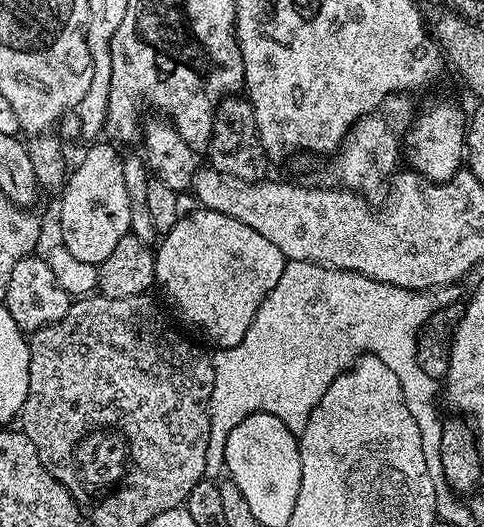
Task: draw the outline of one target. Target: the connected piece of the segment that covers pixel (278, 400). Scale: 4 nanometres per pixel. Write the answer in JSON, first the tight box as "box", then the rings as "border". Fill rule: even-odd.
{"box":[212,260,447,490],"border":[[[286,260],[283,266],[283,274],[280,280],[276,282],[276,286],[272,287],[271,292],[264,298],[263,304],[256,310],[255,317],[252,318],[251,325],[244,334],[244,338],[236,346],[224,348],[213,353],[214,376],[224,376],[224,386],[213,386],[212,396],[218,396],[218,400],[214,400],[214,412],[218,412],[218,416],[214,416],[214,424],[218,424],[218,428],[226,428],[227,434],[232,434],[230,424],[234,424],[234,420],[242,420],[245,416],[256,412],[267,412],[268,414],[276,414],[276,418],[280,418],[288,426],[288,430],[292,430],[295,434],[300,434],[308,426],[308,418],[314,412],[314,408],[320,402],[320,398],[324,398],[324,390],[328,390],[328,386],[332,386],[332,382],[345,372],[347,368],[353,365],[354,361],[360,356],[367,354],[380,358],[380,362],[384,362],[388,366],[388,370],[392,370],[396,374],[396,378],[400,378],[400,390],[404,390],[404,402],[408,406],[408,410],[412,410],[412,418],[416,418],[416,422],[420,426],[420,446],[424,446],[424,462],[428,470],[428,478],[432,478],[432,486],[439,490],[447,487],[444,476],[444,467],[441,465],[441,432],[443,413],[438,413],[438,400],[440,404],[440,384],[434,380],[429,374],[424,374],[424,370],[420,370],[420,362],[416,362],[416,346],[418,345],[418,331],[424,326],[424,322],[428,322],[437,308],[440,306],[440,300],[437,300],[433,291],[413,292],[407,288],[400,286],[392,286],[384,282],[376,282],[372,278],[368,278],[359,272],[345,272],[339,268],[326,268],[323,264],[316,262],[308,262],[307,260]],[[238,376],[238,386],[228,386],[226,380],[236,380]],[[226,408],[234,408],[234,412],[230,412],[230,416],[226,416],[226,420],[222,420],[222,412],[226,412]]]}

